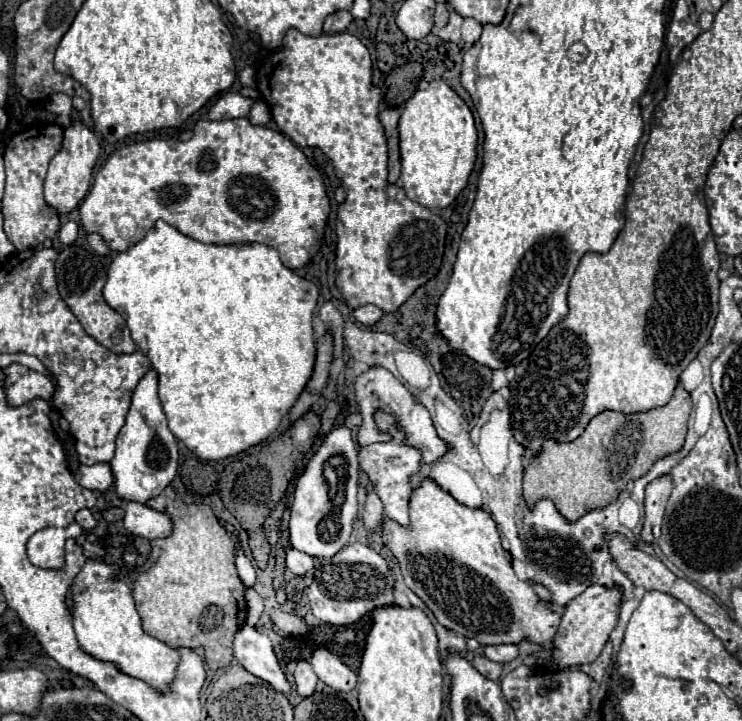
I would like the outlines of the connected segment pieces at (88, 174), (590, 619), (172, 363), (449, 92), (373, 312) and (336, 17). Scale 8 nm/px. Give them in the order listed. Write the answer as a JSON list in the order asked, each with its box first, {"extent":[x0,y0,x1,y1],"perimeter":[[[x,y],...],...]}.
[{"extent":[44,123,100,213],"perimeter":[[[72,123],[64,131],[64,145],[62,151],[54,155],[48,167],[48,175],[44,181],[44,199],[50,207],[54,207],[58,213],[70,213],[72,209],[78,207],[78,203],[86,197],[90,189],[90,179],[92,179],[92,169],[98,159],[100,145],[96,135],[84,127],[82,123]]]},{"extent":[548,585,622,669],"perimeter":[[[590,585],[582,595],[572,599],[564,607],[558,633],[552,641],[554,649],[552,649],[552,657],[550,657],[548,665],[556,665],[556,669],[568,669],[572,665],[592,663],[600,655],[612,629],[616,627],[620,599],[622,599],[622,593],[618,589],[608,591],[606,587],[600,587],[600,585]]]},{"extent":[102,219,318,461],"perimeter":[[[158,219],[142,241],[132,245],[128,251],[116,253],[112,257],[112,263],[108,269],[108,281],[106,281],[102,293],[104,293],[106,303],[126,319],[134,343],[150,359],[154,371],[158,373],[158,395],[164,405],[164,413],[170,421],[170,431],[200,459],[208,459],[208,461],[226,459],[252,445],[262,443],[268,435],[272,435],[278,429],[284,415],[292,409],[294,401],[298,399],[298,395],[302,393],[302,389],[306,387],[306,383],[312,375],[314,357],[316,357],[316,345],[312,339],[312,317],[314,317],[314,309],[318,303],[318,289],[314,283],[302,279],[294,271],[286,269],[274,247],[268,247],[262,243],[254,243],[254,245],[252,243],[236,243],[236,245],[214,245],[212,243],[212,245],[206,245],[192,237],[182,235],[178,229],[174,229],[166,221]]]},{"extent":[398,81,478,209],"perimeter":[[[430,81],[426,89],[416,91],[403,106],[398,123],[402,187],[406,195],[432,209],[448,207],[466,187],[476,161],[478,131],[472,111],[444,81]]]},{"extent":[354,305,384,327],"perimeter":[[[362,305],[362,307],[354,309],[354,317],[356,317],[356,321],[360,321],[362,325],[372,327],[372,325],[376,325],[376,323],[384,317],[384,313],[382,313],[376,305]]]},{"extent":[324,11,354,33],"perimeter":[[[336,11],[332,13],[326,21],[324,21],[324,31],[326,33],[340,33],[340,31],[346,31],[346,27],[354,21],[352,13],[350,11]]]}]

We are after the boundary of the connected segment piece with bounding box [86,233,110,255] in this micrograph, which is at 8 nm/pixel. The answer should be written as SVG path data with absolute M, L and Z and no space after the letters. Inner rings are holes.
M90 233L90 235L86 235L86 239L88 239L88 245L90 245L96 253L100 253L100 255L108 255L108 253L110 253L108 245L102 241L102 237L100 237L98 233Z

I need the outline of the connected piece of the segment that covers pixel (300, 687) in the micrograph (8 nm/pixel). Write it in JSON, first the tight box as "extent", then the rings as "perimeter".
{"extent":[294,661,316,699],"perimeter":[[[300,661],[296,665],[296,671],[294,671],[294,681],[296,681],[296,693],[304,699],[304,697],[310,697],[316,689],[316,673],[312,671],[310,663],[308,661]]]}

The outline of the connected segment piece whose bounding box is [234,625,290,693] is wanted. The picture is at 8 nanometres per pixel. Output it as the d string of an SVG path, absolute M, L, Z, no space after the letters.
M242 625L234 637L234 657L248 673L264 679L276 691L290 691L266 633L260 633L250 625Z

